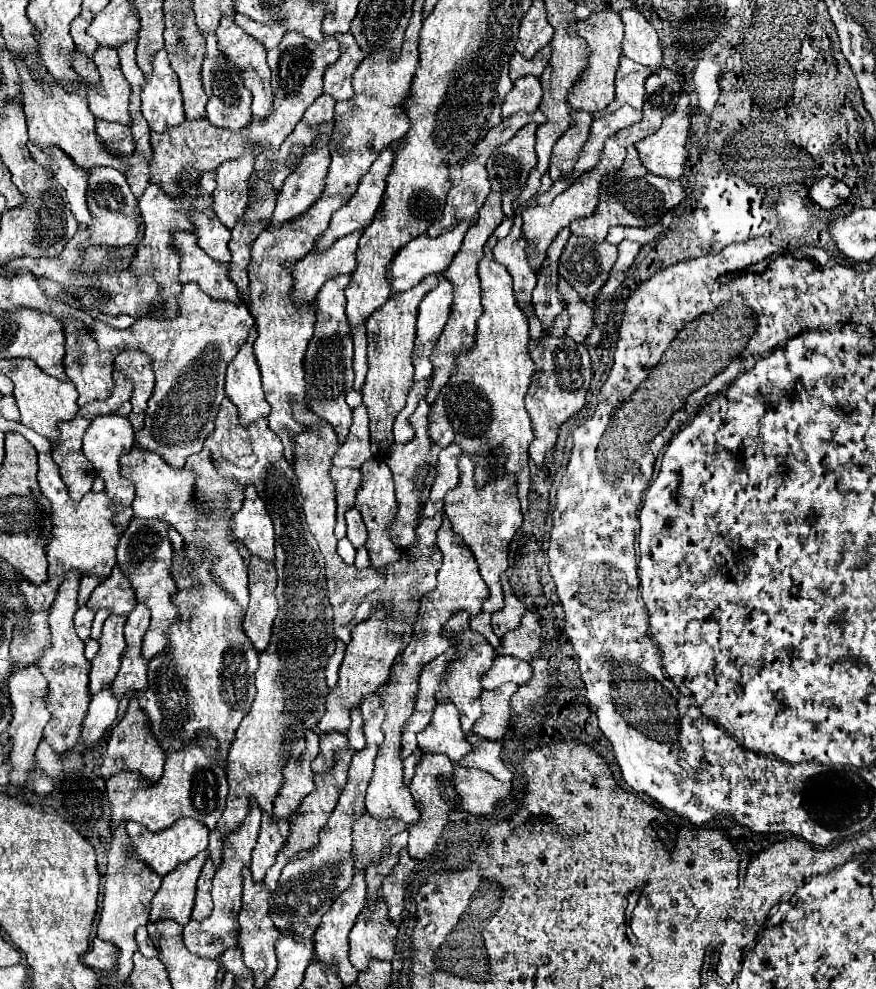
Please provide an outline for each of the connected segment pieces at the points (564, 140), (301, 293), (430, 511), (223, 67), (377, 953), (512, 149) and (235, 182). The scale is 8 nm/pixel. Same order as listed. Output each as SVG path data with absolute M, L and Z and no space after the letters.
M571 110L571 118L573 118L573 124L561 136L561 140L557 140L553 146L551 166L549 166L551 180L559 180L561 176L565 176L573 170L573 164L577 162L579 150L589 136L591 114L587 110Z
M361 232L347 234L339 238L327 252L309 252L309 256L301 258L291 268L293 278L293 292L291 298L295 304L309 304L315 300L319 288L339 276L339 274L351 274L357 266L355 262L355 250L357 242L361 238Z
M457 444L447 446L439 452L439 460L437 460L437 476L433 482L433 488L429 492L429 498L423 506L423 516L433 518L435 512L443 510L443 498L445 494L457 486L459 480L459 468L457 468L457 456L461 454L461 448L457 448Z
M207 34L205 40L207 40L207 56L203 62L203 84L205 84L205 92L209 96L207 120L217 128L237 132L253 120L251 118L251 92L245 88L245 84L241 84L241 76L237 76L237 72L233 72L233 68L229 68L229 64L225 64L225 60L221 60L221 56L217 56L215 36Z
M379 898L375 910L363 908L363 912L355 920L355 926L349 932L351 964L359 972L363 972L369 964L369 958L391 962L391 958L395 956L395 938L397 928L389 920L385 900Z
M537 124L523 126L507 144L493 150L487 160L487 178L491 188L513 200L519 198L529 172L537 166L535 130Z
M245 146L243 158L235 162L225 162L217 168L217 188L213 190L213 212L217 218L227 226L233 228L237 218L245 212L247 198L249 198L249 178L253 174L253 164L255 164L255 154L253 146Z

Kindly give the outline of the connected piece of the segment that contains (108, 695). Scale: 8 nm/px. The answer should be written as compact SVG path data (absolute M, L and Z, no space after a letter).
M105 688L91 698L91 704L81 728L81 740L85 746L95 746L103 738L107 728L117 718L117 706L119 706L119 700L113 696L111 688Z

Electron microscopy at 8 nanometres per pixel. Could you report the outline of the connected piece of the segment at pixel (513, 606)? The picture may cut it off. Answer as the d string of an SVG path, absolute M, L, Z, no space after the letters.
M501 576L501 586L503 586L503 596L505 596L505 606L493 614L493 620L491 620L491 626L493 626L493 632L497 636L503 636L505 632L511 632L517 628L521 616L527 612L523 608L523 604L519 602L519 598L511 592L511 586L509 586L509 580L505 576Z

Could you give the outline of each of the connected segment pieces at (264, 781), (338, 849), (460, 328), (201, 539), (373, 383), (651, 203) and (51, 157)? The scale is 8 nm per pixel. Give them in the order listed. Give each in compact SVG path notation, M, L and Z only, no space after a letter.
M225 398L215 418L215 430L207 436L205 446L211 450L215 470L241 486L253 484L271 514L277 550L275 596L281 608L281 620L275 620L273 624L271 644L259 654L259 668L255 672L255 702L241 720L227 756L227 804L223 816L211 832L215 836L209 834L209 854L219 868L223 838L237 830L249 814L249 796L253 794L257 798L261 810L269 814L273 812L273 798L283 784L283 764L305 748L305 732L315 728L325 712L323 702L329 694L325 684L325 664L335 650L335 634L333 610L325 584L325 558L319 552L317 540L309 532L297 478L293 476L291 464L285 460L281 440L269 430L267 418L253 422L249 428L241 428L237 408L233 408L233 404Z
M363 748L355 752L351 766L349 766L349 778L347 786L339 796L339 802L335 810L331 812L327 824L319 832L319 844L311 850L301 850L293 856L293 860L287 862L287 866L281 870L279 884L275 892L271 894L271 920L279 932L293 934L293 930L305 930L311 926L311 936L321 920L321 914L325 914L333 900L351 884L353 876L353 822L363 814L363 802L365 802L365 788L373 776L373 760L377 756L377 748Z
M491 192L483 204L483 208L479 210L479 218L477 222L467 230L461 250L455 254L453 262L449 264L449 268L443 272L443 278L447 278L453 284L453 306L451 306L451 314L449 320L429 356L431 364L433 364L433 376L431 376L431 384L427 388L427 404L433 406L435 398L439 396L441 388L447 384L449 374L455 368L455 358L459 350L469 350L473 346L475 340L475 322L481 316L481 288L479 288L479 280L477 280L477 264L483 256L483 246L487 242L487 238L493 234L493 230L501 224L503 220L503 212L501 212L501 194L499 192Z
M133 444L131 452L121 456L121 476L129 478L135 486L135 500L131 504L135 516L167 520L171 526L175 526L185 540L186 556L193 564L202 563L205 560L205 552L212 552L215 556L213 578L221 582L221 588L225 588L245 612L249 600L245 560L229 540L229 518L225 518L225 514L213 514L211 518L195 508L195 474L185 468L173 468L159 454L145 452Z
M425 276L415 288L407 292L393 294L383 308L375 310L365 326L367 326L367 362L369 372L363 386L363 404L369 410L369 430L371 430L371 452L375 458L381 458L381 446L393 440L393 422L397 414L405 408L409 388L413 386L413 340L415 340L415 322L419 302L431 292L433 286L439 284L437 276Z
M633 146L627 148L627 158L617 174L609 176L605 182L601 182L599 188L599 204L591 218L579 218L571 222L571 232L577 236L585 236L597 242L603 242L607 236L607 230L611 226L649 226L657 224L663 214L667 214L671 208L675 208L683 198L685 190L679 184L679 180L667 180L657 174L651 174L639 160L637 150Z
M29 142L27 148L31 150L33 158L39 160L41 166L51 168L55 174L55 180L59 186L65 188L67 200L71 206L73 216L77 218L79 224L89 224L89 208L85 202L85 190L87 190L87 178L89 170L79 168L61 148L51 146L51 148L39 148L35 142Z

